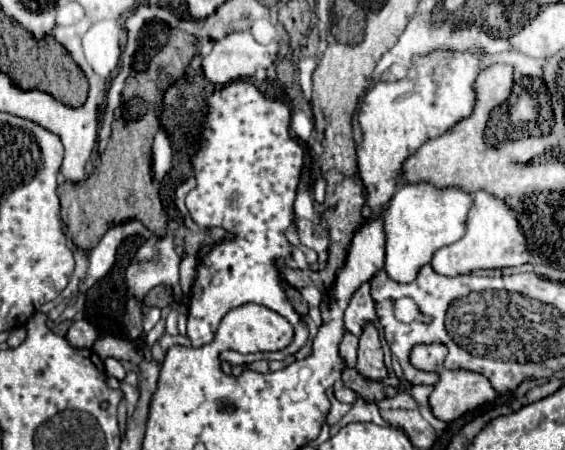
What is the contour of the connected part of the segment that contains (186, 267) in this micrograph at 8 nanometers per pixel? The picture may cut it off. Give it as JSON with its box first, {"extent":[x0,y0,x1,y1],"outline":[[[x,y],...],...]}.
{"extent":[180,256,196,296],"outline":[[[184,256],[182,258],[182,264],[180,264],[180,286],[182,286],[182,292],[188,296],[190,294],[190,288],[192,288],[192,282],[194,282],[194,276],[196,276],[196,256]]]}

